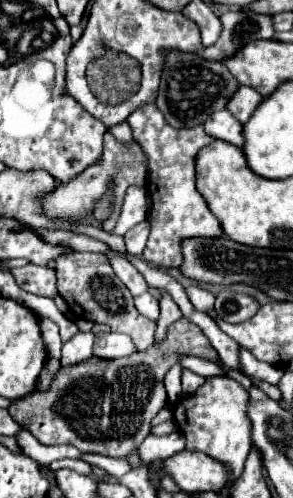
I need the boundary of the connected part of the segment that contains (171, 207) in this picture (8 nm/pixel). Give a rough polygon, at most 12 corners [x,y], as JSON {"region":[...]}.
{"region":[[156,104],[130,114],[148,158],[148,264],[178,268],[180,240],[222,236],[194,182],[202,126]]}

